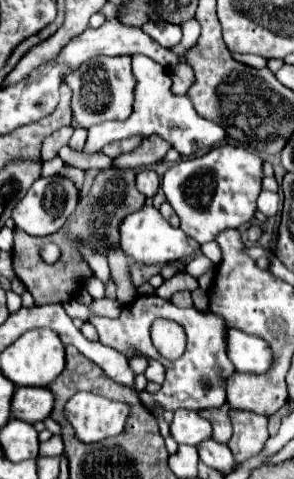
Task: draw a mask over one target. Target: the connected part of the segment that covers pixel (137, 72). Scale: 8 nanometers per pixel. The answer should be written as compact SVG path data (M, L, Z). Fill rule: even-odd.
M134 55L132 57L132 73L136 79L132 115L124 121L106 121L106 123L90 127L82 153L98 153L104 145L108 145L112 141L126 139L136 133L140 133L144 137L150 137L152 133L160 135L162 139L172 143L174 149L180 151L182 157L192 157L196 153L202 153L208 147L220 145L226 139L226 131L218 123L200 117L188 97L176 97L170 93L170 85L172 85L170 71L166 71L162 65L150 61L146 55Z

